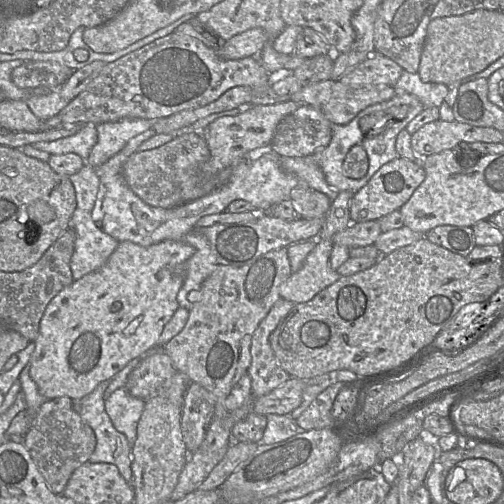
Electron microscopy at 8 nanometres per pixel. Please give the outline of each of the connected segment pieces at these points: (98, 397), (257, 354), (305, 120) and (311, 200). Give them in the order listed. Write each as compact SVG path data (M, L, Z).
M108 381L102 382L91 393L74 401L76 411L96 436L96 446L88 461L115 465L124 480L132 485L132 446L125 435L114 428L105 411L107 385Z
M283 298L277 300L252 335L251 363L247 374L251 378L253 398L268 394L290 378L289 374L280 367L269 338L294 305L291 301Z
M299 106L278 125L270 151L279 157L313 155L332 138L332 123L311 106Z
M300 182L291 190L289 198L293 201L298 216L305 219L325 218L332 203L325 194Z

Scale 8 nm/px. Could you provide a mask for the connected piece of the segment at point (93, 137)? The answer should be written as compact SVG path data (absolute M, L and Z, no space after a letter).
M86 123L76 134L54 141L38 141L32 145L34 148L45 151L50 155L75 153L88 165L89 154L98 140L96 124Z

